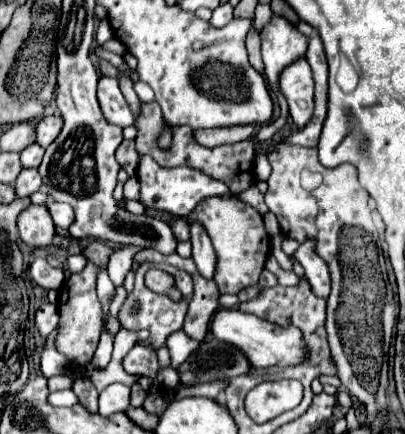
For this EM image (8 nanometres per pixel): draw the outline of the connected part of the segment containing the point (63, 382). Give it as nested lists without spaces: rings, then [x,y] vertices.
[[[59,374],[59,376],[55,376],[55,378],[49,378],[49,390],[51,390],[51,392],[67,390],[67,388],[71,388],[71,386],[73,386],[73,380],[67,378],[67,376],[63,376],[63,374]]]

